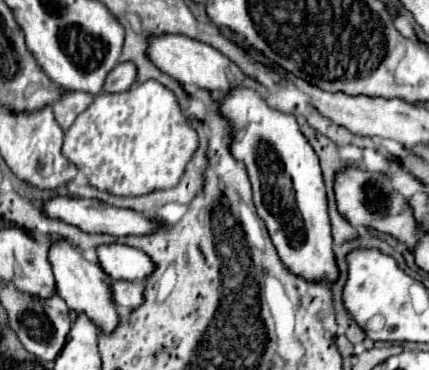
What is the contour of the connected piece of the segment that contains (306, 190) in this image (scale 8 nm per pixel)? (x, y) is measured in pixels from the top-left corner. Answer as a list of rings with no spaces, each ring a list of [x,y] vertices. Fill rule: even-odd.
[[[236,87],[226,97],[222,97],[222,113],[232,125],[232,155],[246,163],[248,177],[254,189],[254,205],[258,215],[264,219],[272,243],[282,259],[282,263],[306,281],[314,283],[334,283],[338,279],[338,265],[332,251],[332,235],[330,235],[330,219],[326,205],[326,189],[322,181],[322,171],[318,157],[308,143],[308,139],[300,133],[298,123],[292,115],[286,115],[278,109],[272,109],[258,91],[252,87]]]

